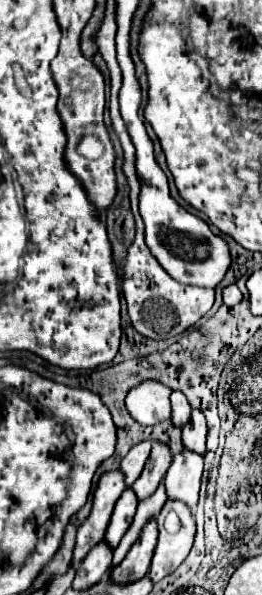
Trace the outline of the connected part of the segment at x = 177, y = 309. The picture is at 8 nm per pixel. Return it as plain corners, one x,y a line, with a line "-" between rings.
141,217
137,223
135,241
129,247
129,253
127,253
127,259
123,261
123,265
125,265
125,277
121,281
121,287
125,291
131,323
141,335
145,335
149,339
169,339
169,337
181,335
189,327
193,327
213,307
213,301
215,301
213,289
177,283
163,271
163,267
149,253
145,241
143,241

